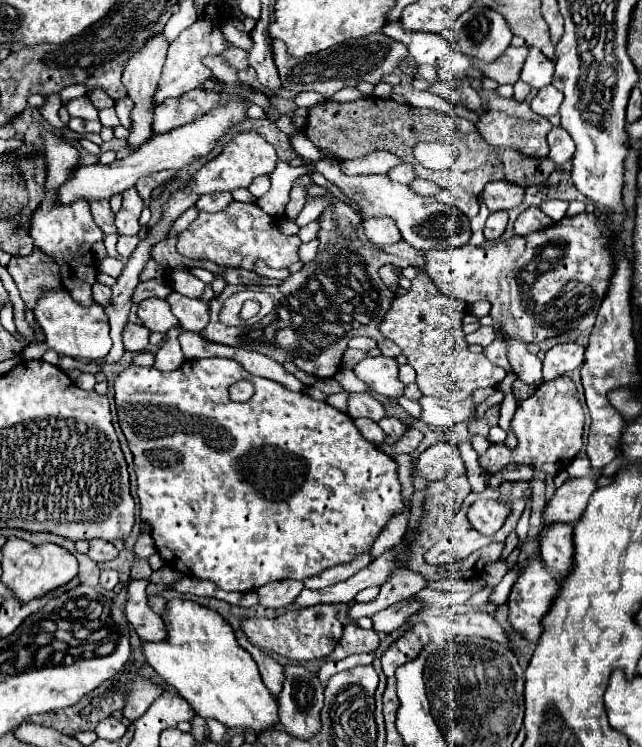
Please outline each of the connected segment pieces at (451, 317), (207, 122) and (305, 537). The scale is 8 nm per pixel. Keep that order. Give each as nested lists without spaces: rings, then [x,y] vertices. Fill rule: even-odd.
[[[415,278],[405,296],[395,296],[389,312],[379,324],[381,334],[393,340],[407,358],[407,364],[415,368],[415,382],[425,396],[443,396],[459,402],[477,388],[497,386],[507,374],[503,368],[491,364],[483,354],[473,354],[469,350],[463,332],[465,314],[465,302],[439,294],[435,286],[427,284],[427,278]]]
[[[227,104],[227,106],[217,106],[211,114],[199,118],[197,122],[191,122],[183,128],[175,128],[171,132],[165,134],[157,134],[153,136],[149,142],[145,142],[137,152],[133,152],[129,158],[123,160],[115,160],[113,164],[93,164],[93,166],[81,166],[71,180],[67,180],[67,184],[63,186],[63,190],[59,192],[59,200],[61,202],[73,202],[77,198],[85,198],[85,200],[99,200],[99,198],[111,198],[111,194],[115,192],[123,192],[131,186],[135,186],[135,182],[151,172],[159,172],[165,168],[173,168],[179,170],[187,164],[191,164],[193,160],[205,156],[209,150],[213,150],[215,142],[229,130],[229,126],[237,124],[239,120],[245,118],[245,106],[243,104]]]
[[[205,358],[205,360],[187,360],[175,372],[159,372],[153,366],[127,366],[115,380],[115,404],[119,426],[127,438],[127,444],[135,458],[137,472],[137,496],[141,508],[141,520],[151,528],[157,552],[167,566],[179,570],[185,576],[211,580],[221,590],[231,592],[253,592],[275,580],[305,580],[323,572],[329,566],[349,562],[363,550],[369,550],[387,524],[387,520],[399,514],[405,506],[401,500],[401,484],[397,478],[397,462],[383,454],[377,446],[369,444],[357,430],[351,416],[335,410],[327,402],[317,402],[305,396],[303,392],[289,392],[281,384],[249,374],[239,362],[229,358]],[[239,380],[251,380],[255,394],[247,402],[233,402],[229,398],[229,386]]]

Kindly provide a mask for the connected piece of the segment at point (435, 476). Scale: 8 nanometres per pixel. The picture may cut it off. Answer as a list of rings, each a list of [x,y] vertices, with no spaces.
[[[437,442],[431,448],[427,448],[423,454],[419,454],[417,474],[421,478],[425,478],[427,482],[435,482],[435,480],[443,480],[451,474],[465,476],[467,470],[465,470],[465,462],[455,444]]]

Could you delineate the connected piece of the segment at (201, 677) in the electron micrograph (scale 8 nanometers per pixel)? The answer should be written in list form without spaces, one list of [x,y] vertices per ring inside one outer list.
[[[173,598],[167,602],[167,608],[163,612],[163,622],[167,626],[167,642],[141,642],[141,652],[149,666],[179,694],[193,706],[193,710],[203,718],[217,718],[227,728],[251,728],[251,730],[265,730],[279,722],[277,716],[277,702],[273,700],[271,692],[263,686],[259,670],[251,654],[239,646],[233,628],[223,620],[223,616],[215,610],[199,610],[195,608],[197,602],[193,600],[179,600]]]

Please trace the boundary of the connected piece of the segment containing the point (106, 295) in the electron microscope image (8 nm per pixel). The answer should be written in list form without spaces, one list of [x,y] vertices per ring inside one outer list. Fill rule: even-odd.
[[[99,282],[93,284],[93,300],[101,306],[109,306],[111,304],[111,290]]]

